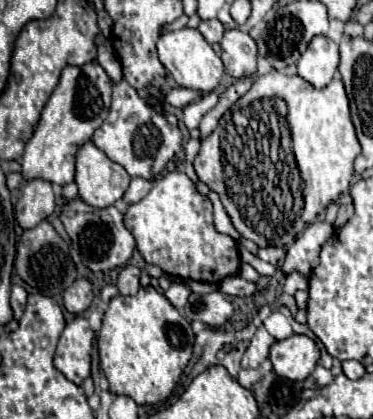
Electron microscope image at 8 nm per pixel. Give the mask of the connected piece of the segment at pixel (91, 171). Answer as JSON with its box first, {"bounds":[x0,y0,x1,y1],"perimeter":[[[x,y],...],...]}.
{"bounds":[75,141,131,207],"perimeter":[[[91,141],[85,143],[77,153],[75,183],[79,187],[79,199],[91,207],[109,207],[123,197],[131,177],[127,171],[113,163],[101,149]]]}

